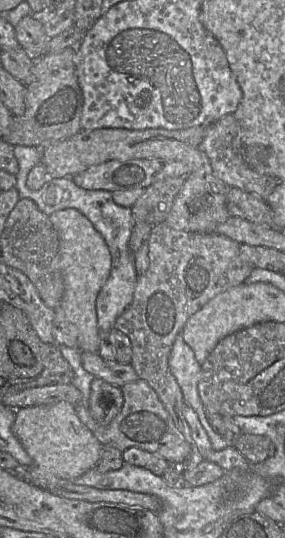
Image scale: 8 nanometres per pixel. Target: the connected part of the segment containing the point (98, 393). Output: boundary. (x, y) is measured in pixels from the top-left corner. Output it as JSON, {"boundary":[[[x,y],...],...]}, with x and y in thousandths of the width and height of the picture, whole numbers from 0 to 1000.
{"boundary":[[[333,701],[319,712],[309,762],[323,777],[354,790],[379,790],[432,757],[425,721]]]}

